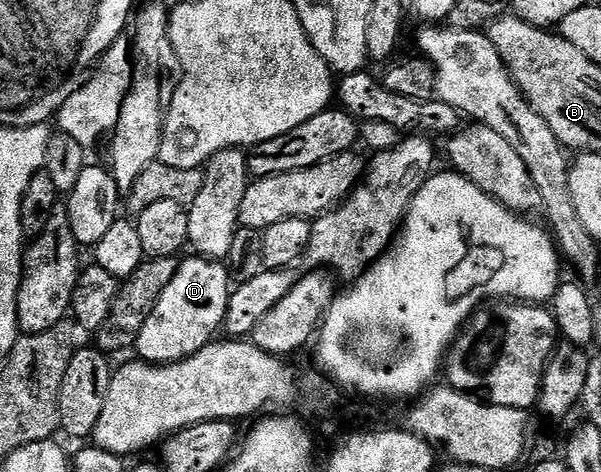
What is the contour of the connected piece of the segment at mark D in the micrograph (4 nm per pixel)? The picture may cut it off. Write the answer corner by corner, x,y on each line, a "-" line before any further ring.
191,257
179,261
176,276
172,276
168,288
164,288
164,296
156,300
152,316
140,328
136,353
141,361
153,362
155,366
179,362
215,341
214,333
223,329
232,293
231,271
213,258

